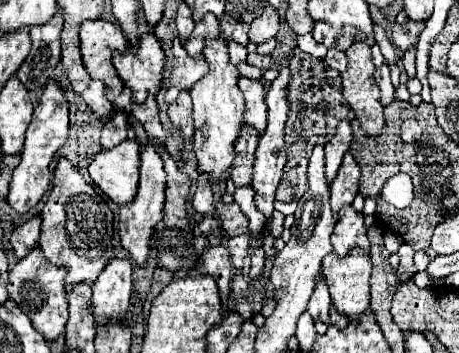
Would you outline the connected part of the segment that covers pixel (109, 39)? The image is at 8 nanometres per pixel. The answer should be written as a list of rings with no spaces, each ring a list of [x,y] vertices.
[[[86,20],[80,28],[80,50],[88,74],[104,82],[106,98],[114,98],[124,90],[122,80],[116,78],[116,68],[112,66],[112,52],[126,52],[128,42],[118,24],[106,20]]]

